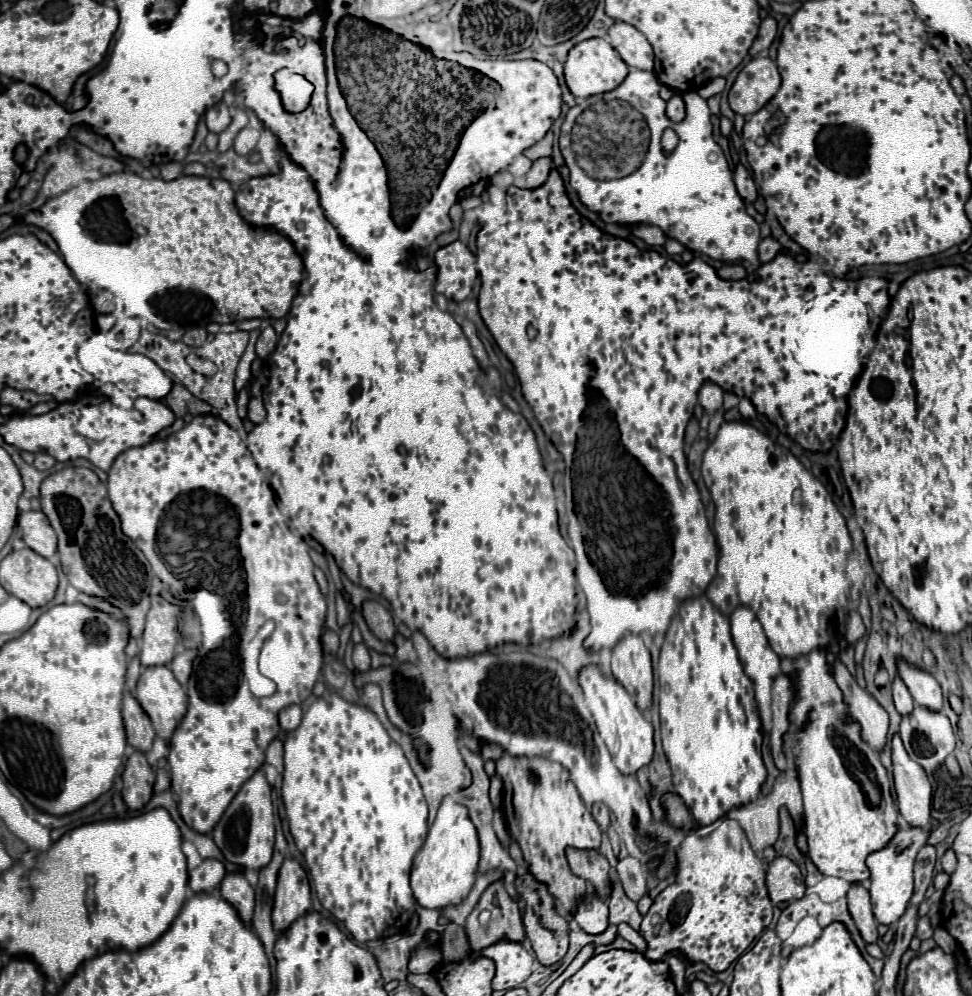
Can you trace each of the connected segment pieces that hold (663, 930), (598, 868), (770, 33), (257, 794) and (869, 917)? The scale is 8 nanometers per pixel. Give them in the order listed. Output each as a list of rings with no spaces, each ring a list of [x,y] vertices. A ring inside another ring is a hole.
[[[724,815],[709,826],[695,825],[694,830],[697,835],[688,835],[680,847],[676,883],[668,885],[654,899],[642,919],[640,935],[648,945],[644,951],[648,961],[664,961],[668,953],[674,953],[690,963],[706,963],[714,973],[720,973],[726,971],[772,921],[772,903],[766,895],[766,865],[752,851],[742,827],[730,817]]]
[[[566,849],[566,857],[572,873],[586,879],[600,899],[608,899],[612,895],[612,881],[608,879],[610,865],[604,855],[600,855],[598,851]]]
[[[766,17],[760,25],[760,33],[754,41],[754,45],[750,47],[750,55],[758,55],[762,49],[768,49],[776,37],[776,31],[778,31],[778,25],[776,25],[776,19],[774,17]]]
[[[256,771],[244,785],[242,791],[232,799],[230,807],[224,811],[222,819],[210,833],[218,849],[222,851],[224,859],[242,867],[260,871],[272,859],[274,851],[274,813],[272,813],[272,799],[270,799],[270,785],[262,771]]]
[[[860,883],[850,885],[848,909],[850,909],[850,915],[856,921],[860,933],[862,933],[862,939],[866,943],[876,943],[878,941],[878,923],[874,919],[870,895],[868,895],[868,889],[864,885],[860,885]]]

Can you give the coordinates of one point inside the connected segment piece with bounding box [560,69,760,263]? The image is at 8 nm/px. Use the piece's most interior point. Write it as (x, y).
(690, 194)

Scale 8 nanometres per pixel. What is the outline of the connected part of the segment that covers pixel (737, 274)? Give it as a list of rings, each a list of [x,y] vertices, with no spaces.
[[[724,265],[724,267],[718,271],[718,275],[720,275],[722,279],[744,279],[744,277],[746,277],[746,271],[744,271],[742,265]]]

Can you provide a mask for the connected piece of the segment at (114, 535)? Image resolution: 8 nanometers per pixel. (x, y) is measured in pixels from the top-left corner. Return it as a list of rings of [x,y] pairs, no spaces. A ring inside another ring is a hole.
[[[64,467],[62,471],[56,471],[42,481],[40,505],[42,505],[42,513],[48,517],[50,525],[58,535],[58,555],[60,555],[62,571],[68,577],[70,585],[82,593],[100,597],[110,605],[118,607],[126,617],[126,625],[130,627],[130,637],[140,639],[144,631],[144,617],[150,609],[150,593],[148,587],[144,585],[150,585],[154,573],[150,569],[148,559],[142,555],[136,543],[126,539],[126,535],[120,531],[120,519],[112,509],[112,503],[106,493],[106,485],[90,469]]]

